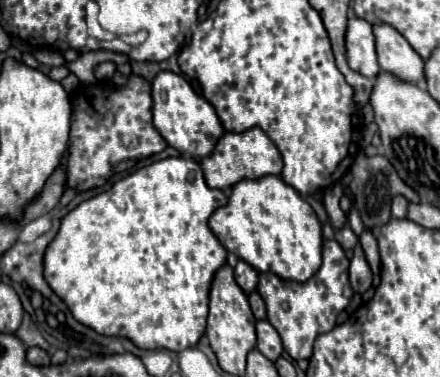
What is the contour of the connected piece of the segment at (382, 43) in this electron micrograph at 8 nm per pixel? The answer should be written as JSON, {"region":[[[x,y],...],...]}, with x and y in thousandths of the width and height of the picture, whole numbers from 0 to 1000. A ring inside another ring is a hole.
{"region":[[[850,66],[855,141],[868,188],[927,210],[927,220],[964,220],[964,156],[932,125],[932,114],[886,66]]]}

